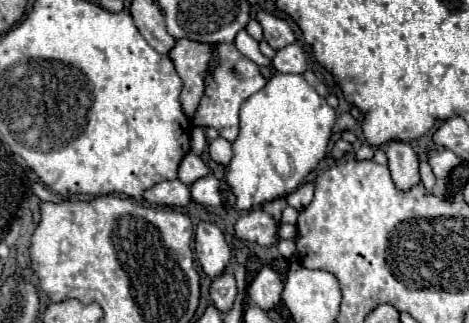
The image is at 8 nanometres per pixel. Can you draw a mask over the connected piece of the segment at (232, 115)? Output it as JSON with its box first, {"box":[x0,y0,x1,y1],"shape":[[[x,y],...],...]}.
{"box":[194,43,266,142],"shape":[[[222,43],[222,60],[218,66],[214,66],[206,78],[206,92],[200,100],[198,112],[194,116],[194,126],[214,126],[222,138],[228,142],[234,142],[238,138],[238,110],[246,98],[250,98],[254,92],[262,90],[266,84],[266,78],[260,74],[260,68],[244,58],[234,44]]]}

